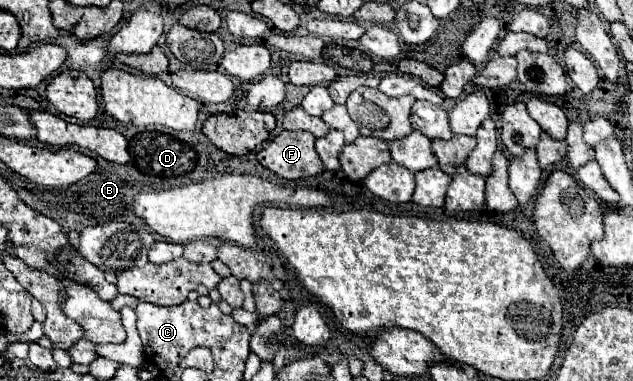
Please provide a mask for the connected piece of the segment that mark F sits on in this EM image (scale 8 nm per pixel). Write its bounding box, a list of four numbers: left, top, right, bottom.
[257,130,325,180]

